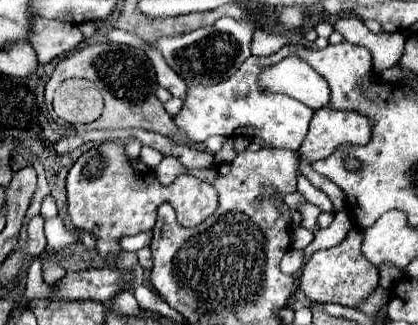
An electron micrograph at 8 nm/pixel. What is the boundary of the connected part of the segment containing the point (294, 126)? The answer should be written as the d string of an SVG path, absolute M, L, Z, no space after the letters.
M283 46L279 52L275 52L267 58L249 56L239 66L235 76L231 76L219 84L211 84L211 86L189 84L185 104L183 104L181 112L177 112L177 116L173 118L175 124L193 142L205 142L209 136L215 136L215 134L221 134L225 138L235 134L235 136L247 136L247 138L261 138L263 142L267 142L271 146L287 148L287 150L293 150L295 154L299 154L299 146L307 134L307 126L311 122L313 110L286 95L277 94L277 92L262 92L259 88L259 72L263 72L263 68L283 60L285 56L289 56L289 52L291 52L291 48Z

